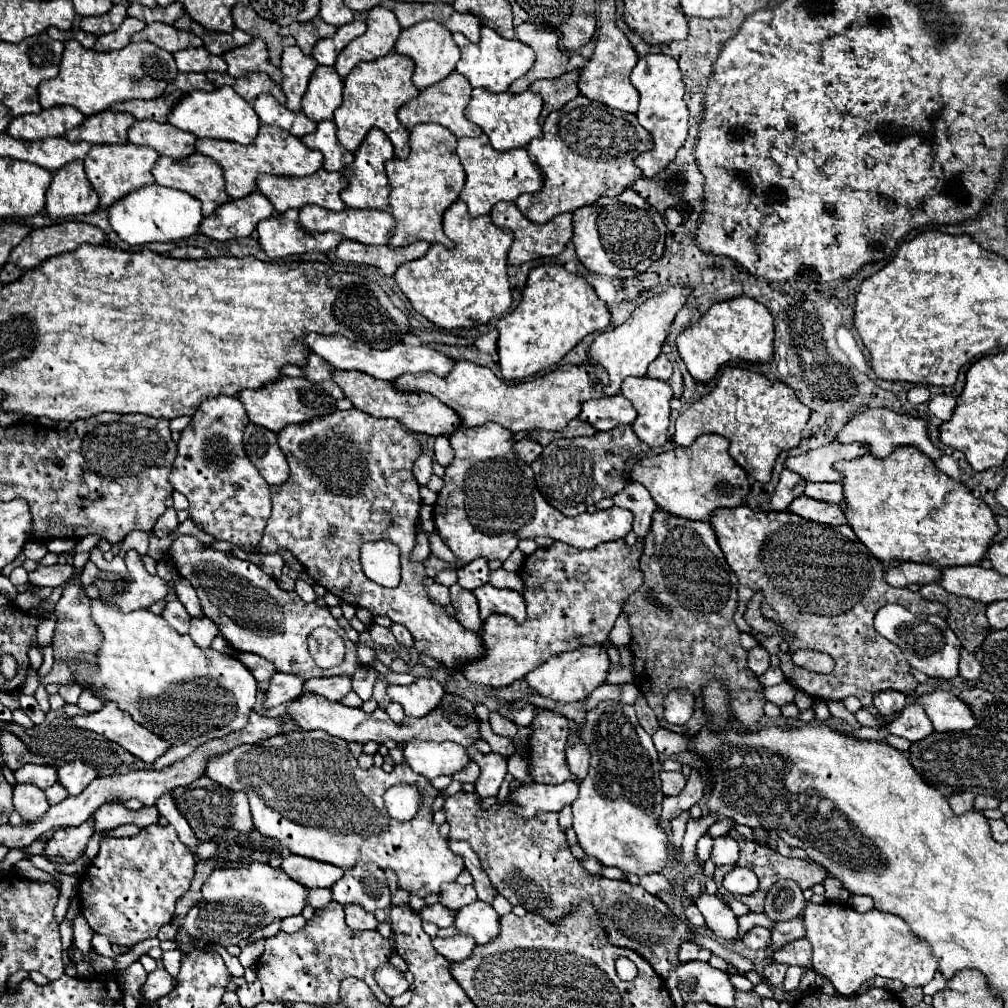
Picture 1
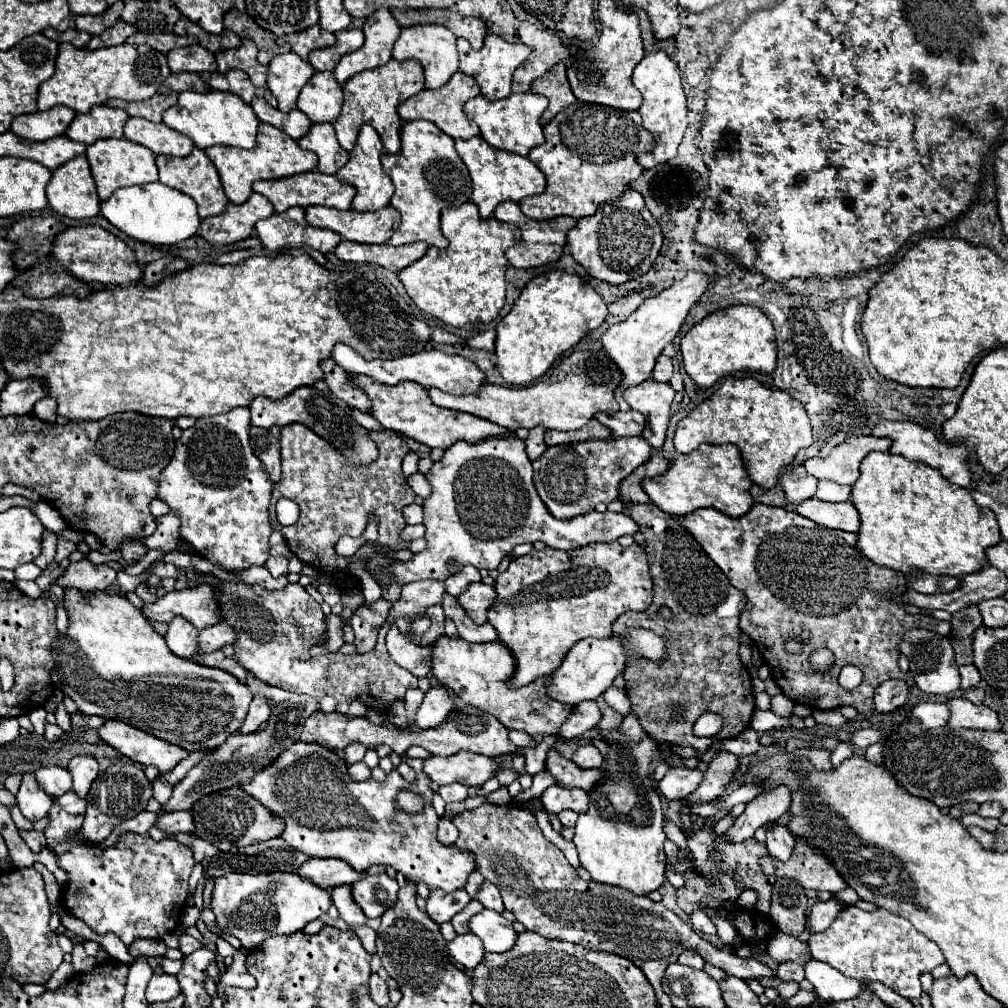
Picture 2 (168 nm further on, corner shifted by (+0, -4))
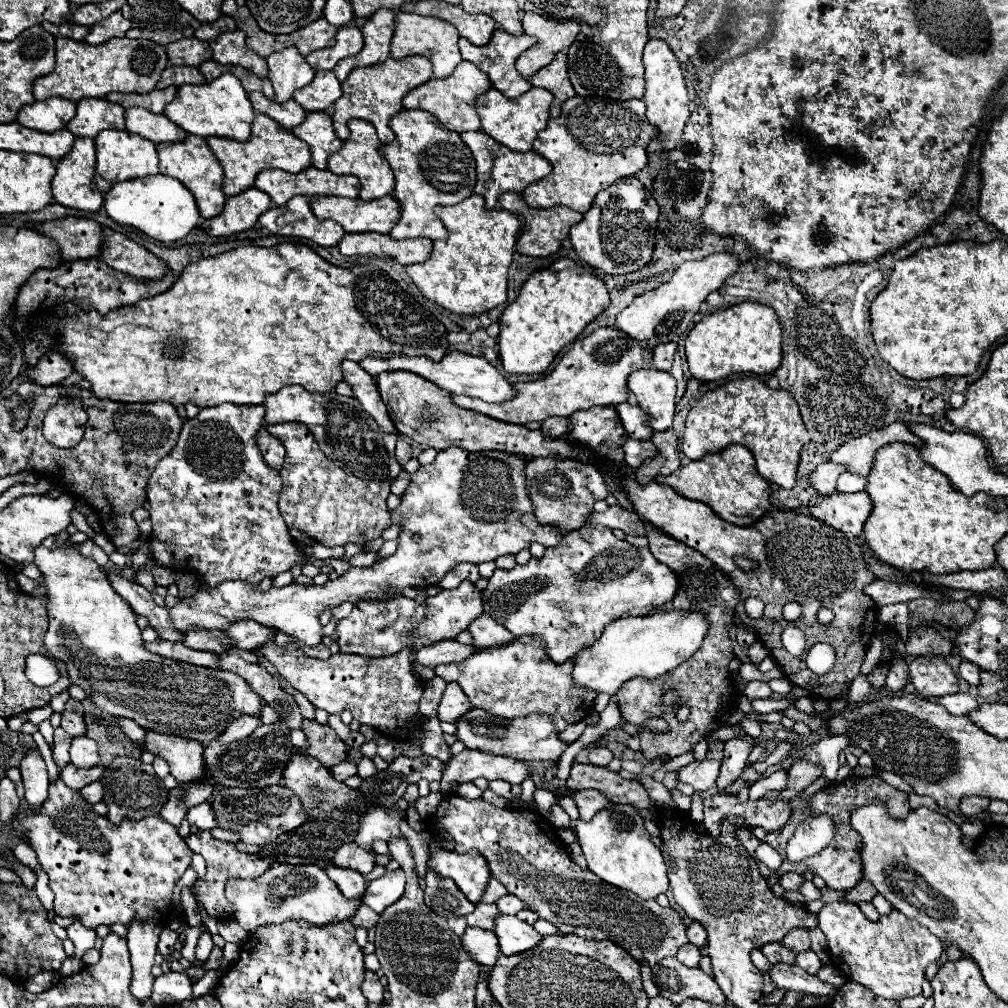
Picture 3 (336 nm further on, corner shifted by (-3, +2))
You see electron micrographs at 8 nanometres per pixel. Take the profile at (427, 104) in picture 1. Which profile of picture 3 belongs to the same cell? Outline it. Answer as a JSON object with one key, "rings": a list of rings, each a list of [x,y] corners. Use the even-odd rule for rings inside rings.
{"rings":[[[462,60],[454,74],[450,74],[448,78],[432,78],[426,84],[422,84],[420,88],[414,88],[412,92],[408,92],[404,96],[404,108],[420,108],[426,110],[430,114],[434,114],[438,118],[438,122],[448,128],[448,130],[456,130],[458,134],[468,132],[468,130],[478,130],[480,128],[480,116],[476,112],[476,98],[486,94],[492,88],[490,78],[472,62]]]}

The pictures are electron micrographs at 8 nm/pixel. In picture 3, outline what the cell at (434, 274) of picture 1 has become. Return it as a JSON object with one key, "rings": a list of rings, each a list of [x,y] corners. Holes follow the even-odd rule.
{"rings":[[[472,194],[454,206],[436,206],[436,216],[448,230],[446,240],[436,240],[432,256],[422,264],[406,266],[420,292],[454,314],[482,314],[506,302],[508,266],[520,236],[520,216],[506,210],[486,210],[484,198]]]}

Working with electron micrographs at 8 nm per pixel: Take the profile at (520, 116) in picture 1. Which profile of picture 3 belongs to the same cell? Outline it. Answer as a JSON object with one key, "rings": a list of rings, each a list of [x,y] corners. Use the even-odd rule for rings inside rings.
{"rings":[[[490,88],[484,96],[478,98],[476,110],[478,110],[480,120],[482,120],[482,130],[488,136],[492,136],[496,142],[508,146],[510,150],[528,152],[528,150],[532,150],[532,142],[538,136],[538,132],[550,120],[552,100],[554,100],[554,96],[542,88],[530,88],[528,94],[518,96],[518,98],[506,98],[496,88]]]}

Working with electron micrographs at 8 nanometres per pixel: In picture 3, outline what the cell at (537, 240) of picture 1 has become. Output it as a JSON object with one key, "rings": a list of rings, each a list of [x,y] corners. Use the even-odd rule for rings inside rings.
{"rings":[[[504,192],[500,196],[500,206],[508,212],[516,212],[522,216],[522,234],[516,242],[516,250],[520,254],[526,254],[526,256],[550,256],[554,252],[558,252],[558,248],[562,246],[562,240],[568,238],[568,230],[572,224],[580,222],[582,220],[582,214],[580,212],[574,212],[566,206],[552,206],[552,208],[530,208],[522,194],[518,192]]]}

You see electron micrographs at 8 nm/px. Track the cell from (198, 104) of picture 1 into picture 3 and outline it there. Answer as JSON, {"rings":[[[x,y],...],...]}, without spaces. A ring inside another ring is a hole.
{"rings":[[[224,74],[212,82],[206,84],[184,84],[178,88],[176,98],[164,108],[164,114],[184,128],[188,134],[196,136],[220,136],[244,142],[250,136],[250,126],[254,120],[254,108],[248,100],[248,94],[244,92],[242,84],[232,74]]]}

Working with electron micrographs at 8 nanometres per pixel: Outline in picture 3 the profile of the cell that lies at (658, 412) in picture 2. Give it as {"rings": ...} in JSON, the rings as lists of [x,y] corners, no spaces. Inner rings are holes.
{"rings":[[[636,370],[628,376],[628,388],[636,394],[638,406],[648,414],[652,430],[668,430],[674,418],[676,380],[664,370]]]}

